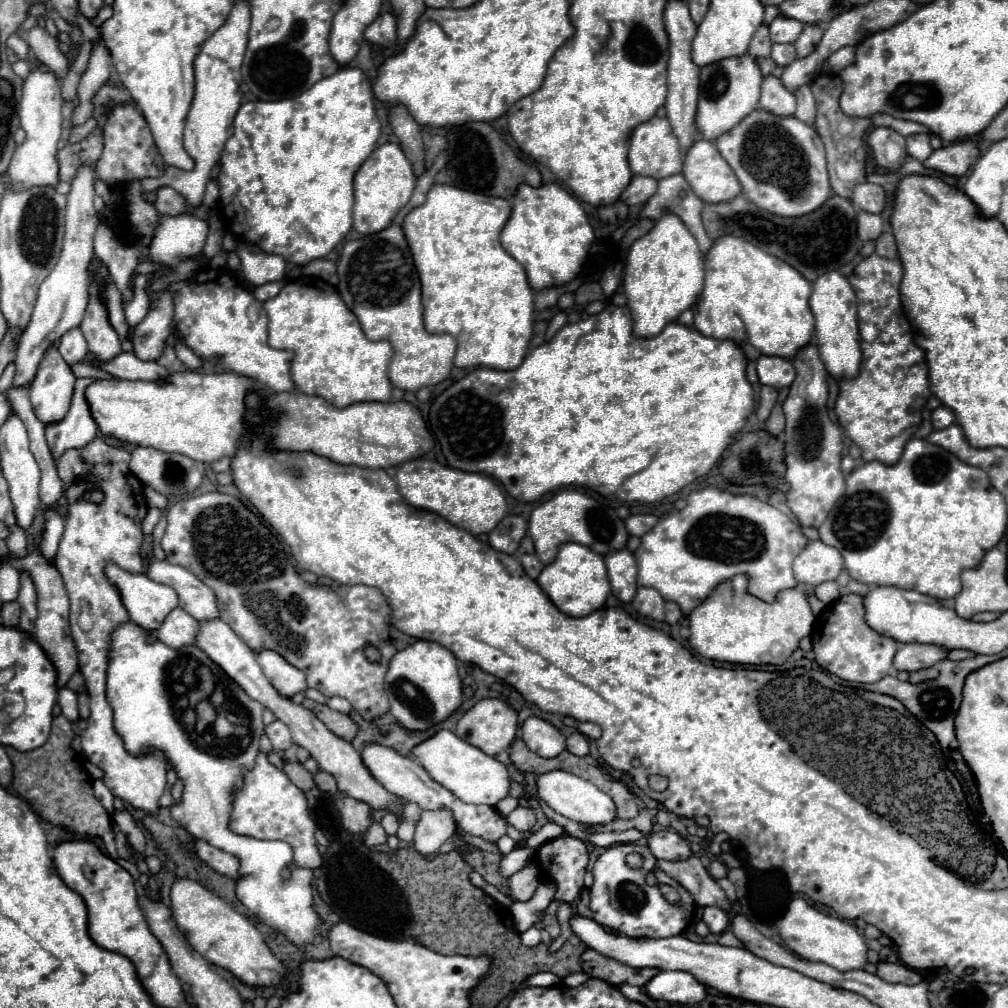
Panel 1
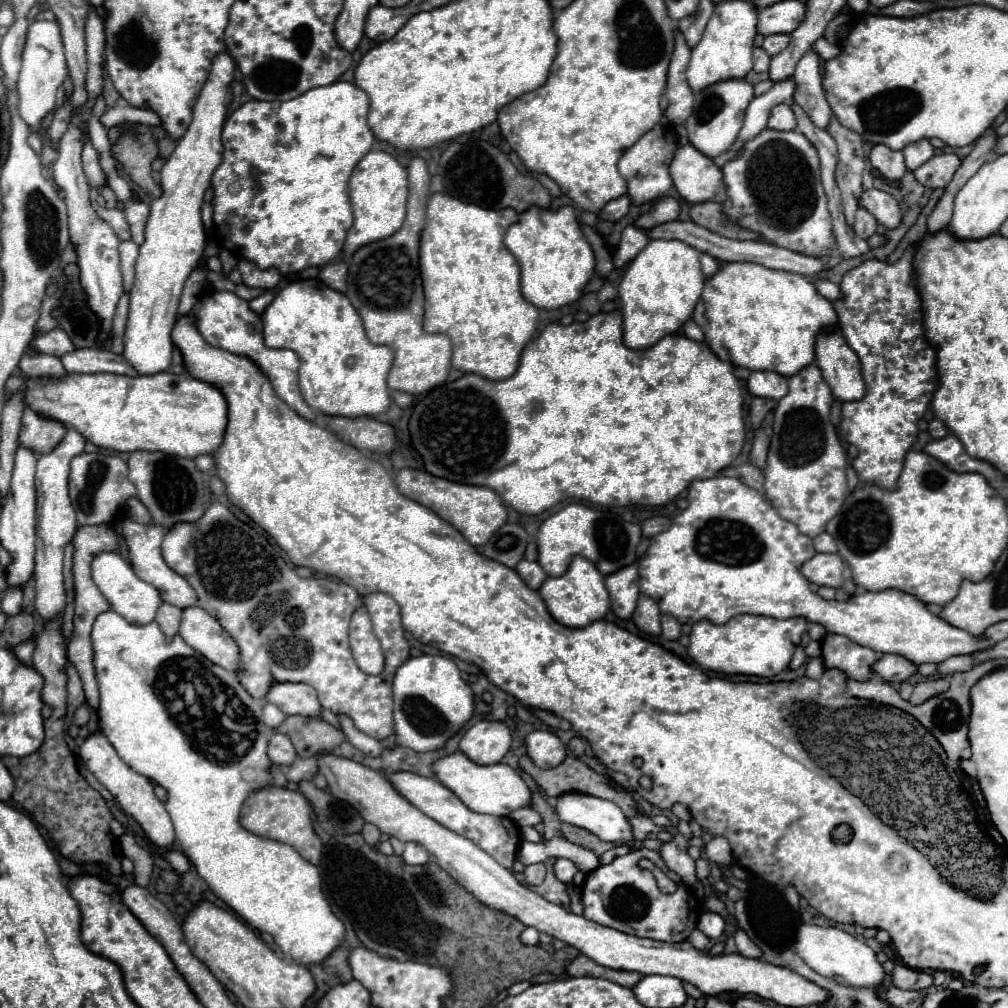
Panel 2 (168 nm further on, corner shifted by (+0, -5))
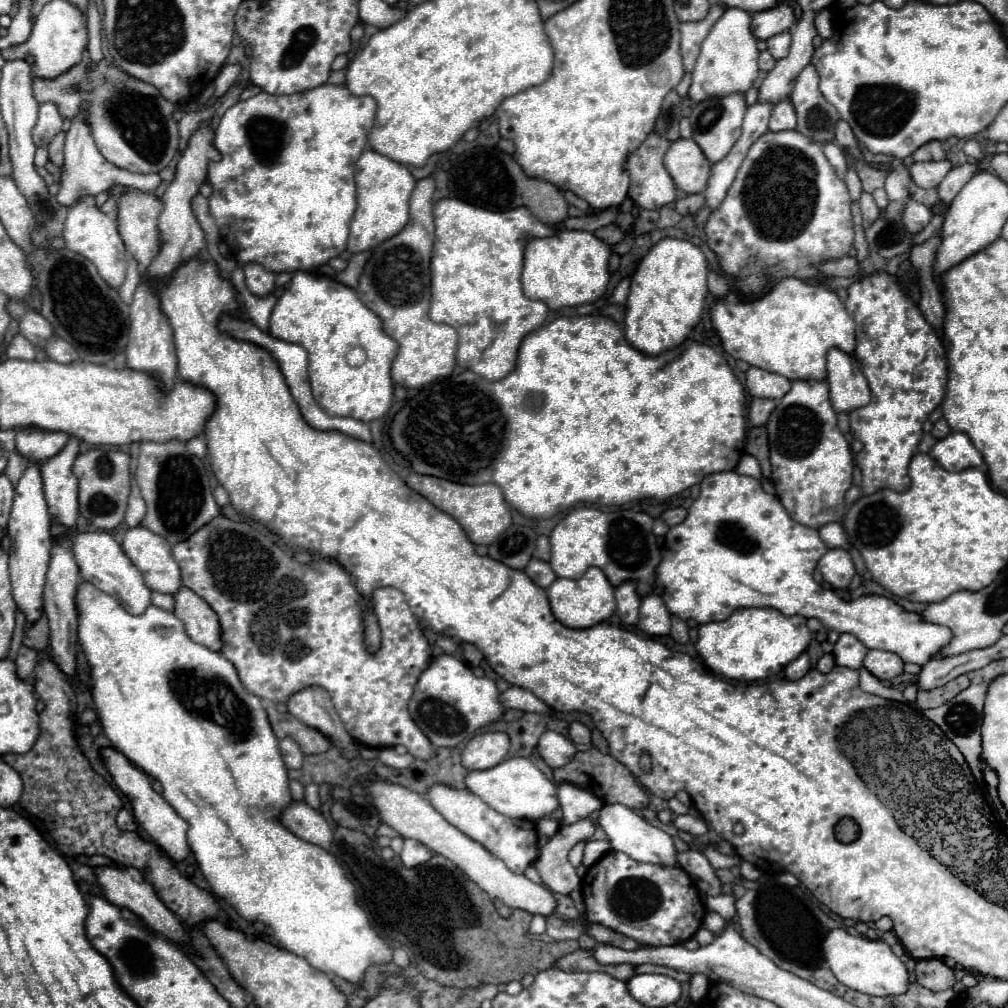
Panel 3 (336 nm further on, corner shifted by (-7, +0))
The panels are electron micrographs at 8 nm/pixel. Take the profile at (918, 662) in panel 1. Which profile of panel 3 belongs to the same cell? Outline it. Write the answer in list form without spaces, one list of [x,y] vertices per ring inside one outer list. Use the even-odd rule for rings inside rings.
[[[869,650],[863,660],[863,666],[879,680],[891,680],[903,674],[903,660],[893,652],[885,650]]]

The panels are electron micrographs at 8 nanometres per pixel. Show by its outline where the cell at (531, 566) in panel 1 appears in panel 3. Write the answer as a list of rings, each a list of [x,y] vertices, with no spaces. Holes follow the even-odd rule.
[[[535,558],[527,564],[525,574],[527,574],[535,584],[539,584],[541,588],[549,588],[549,586],[553,584],[553,580],[557,578],[555,572],[551,570],[551,566],[549,566],[547,562],[543,562],[543,560],[535,560]]]

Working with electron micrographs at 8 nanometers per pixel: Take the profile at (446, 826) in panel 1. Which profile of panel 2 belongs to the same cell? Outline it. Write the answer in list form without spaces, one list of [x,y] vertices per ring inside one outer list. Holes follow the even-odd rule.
[[[406,843],[406,849],[402,853],[402,859],[408,865],[424,865],[428,861],[428,857],[430,857],[430,853],[422,845],[416,845],[416,843]]]

